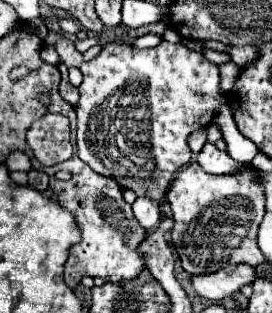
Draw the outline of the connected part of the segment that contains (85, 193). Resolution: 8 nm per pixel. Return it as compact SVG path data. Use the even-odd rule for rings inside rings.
M72 156L70 160L46 172L50 174L50 190L58 198L60 206L74 216L82 234L82 240L70 248L70 256L64 266L66 284L74 288L84 276L94 276L110 282L130 280L138 276L144 270L144 262L134 246L138 246L138 242L146 238L146 232L134 218L130 204L122 198L122 188L118 186L118 182L96 174L78 156ZM58 170L70 170L72 178L66 182L56 180L54 174Z

